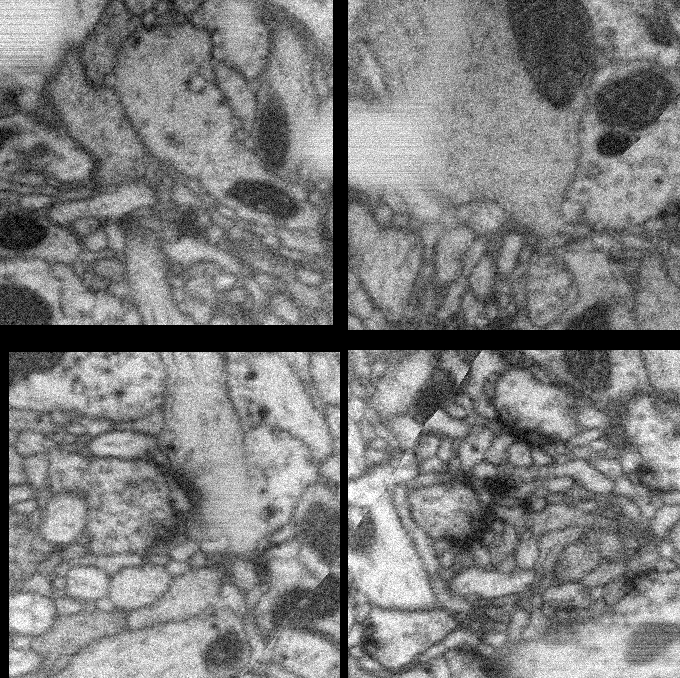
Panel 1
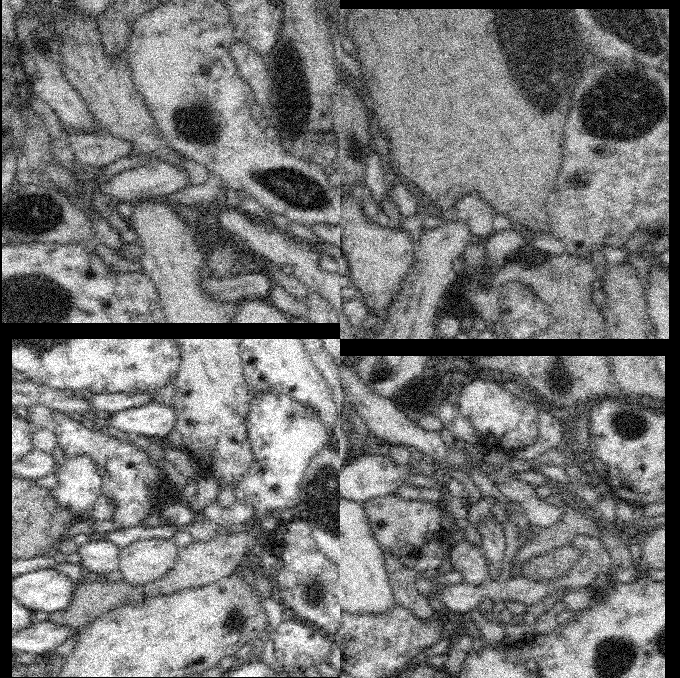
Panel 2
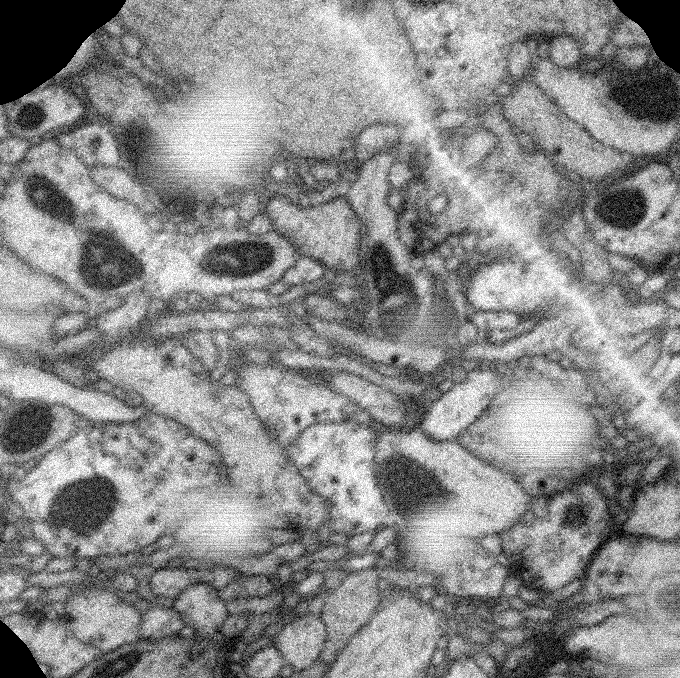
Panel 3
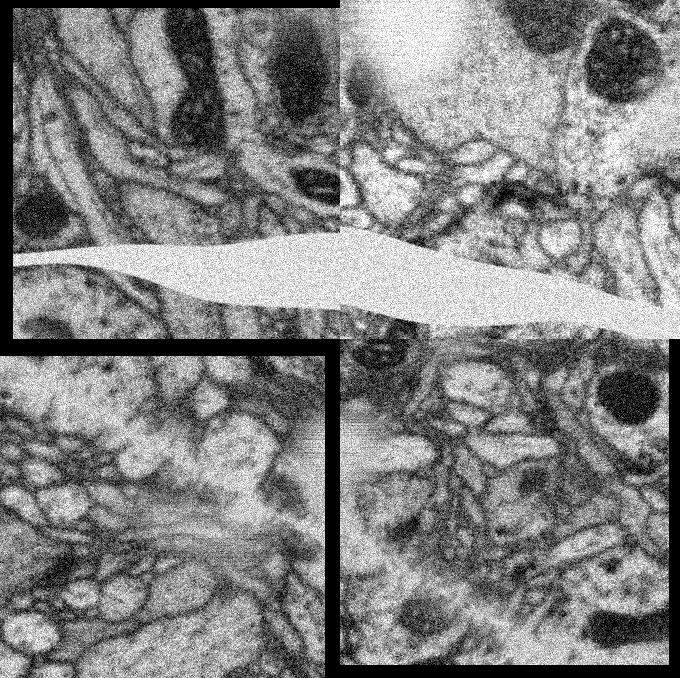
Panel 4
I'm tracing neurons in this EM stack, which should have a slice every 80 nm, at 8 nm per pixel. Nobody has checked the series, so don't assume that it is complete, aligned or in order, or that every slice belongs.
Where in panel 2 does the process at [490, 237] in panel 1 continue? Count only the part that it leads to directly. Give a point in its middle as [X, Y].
[471, 210]

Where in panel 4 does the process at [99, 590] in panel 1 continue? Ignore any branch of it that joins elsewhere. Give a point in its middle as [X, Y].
[79, 596]

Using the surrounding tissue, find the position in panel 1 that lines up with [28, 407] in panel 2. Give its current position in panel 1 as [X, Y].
[18, 430]

